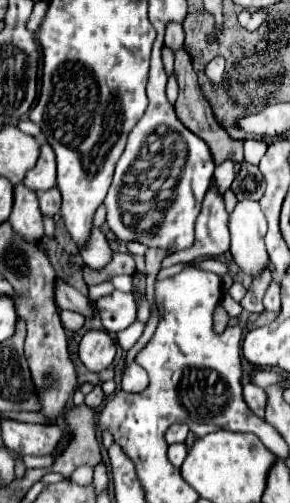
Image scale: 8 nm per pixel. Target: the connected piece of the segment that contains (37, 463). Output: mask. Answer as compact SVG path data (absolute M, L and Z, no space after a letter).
M27 455L27 457L23 457L23 463L27 469L47 469L47 467L51 467L53 457L31 457L31 455Z

